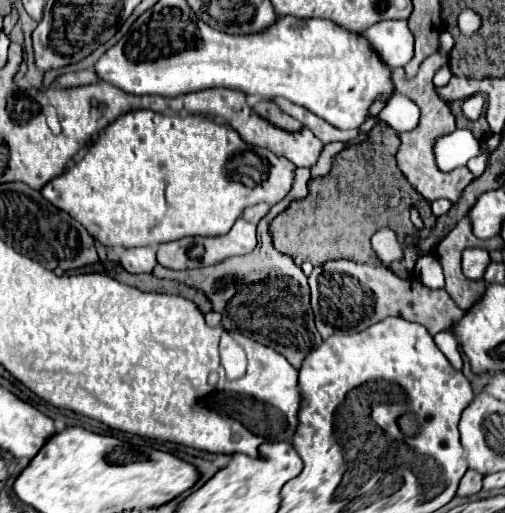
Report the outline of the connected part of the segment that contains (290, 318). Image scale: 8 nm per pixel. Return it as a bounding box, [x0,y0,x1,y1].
[154,167,322,369]

